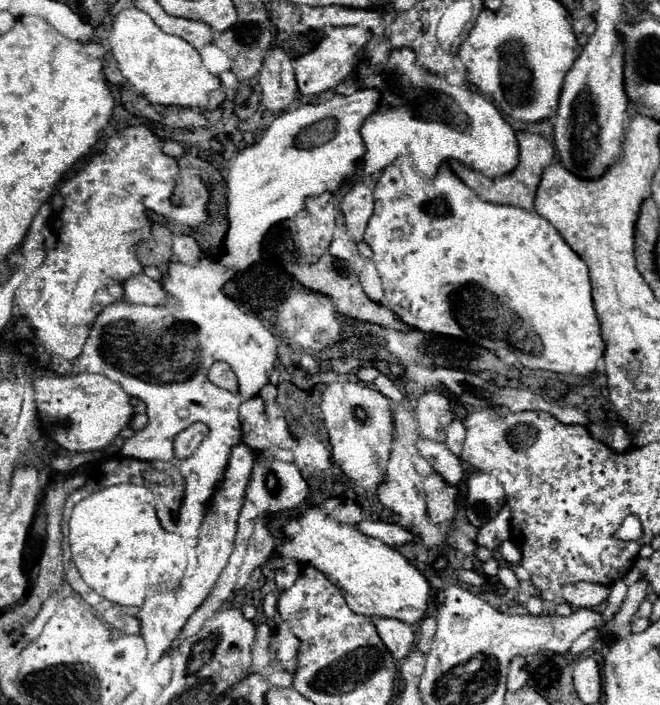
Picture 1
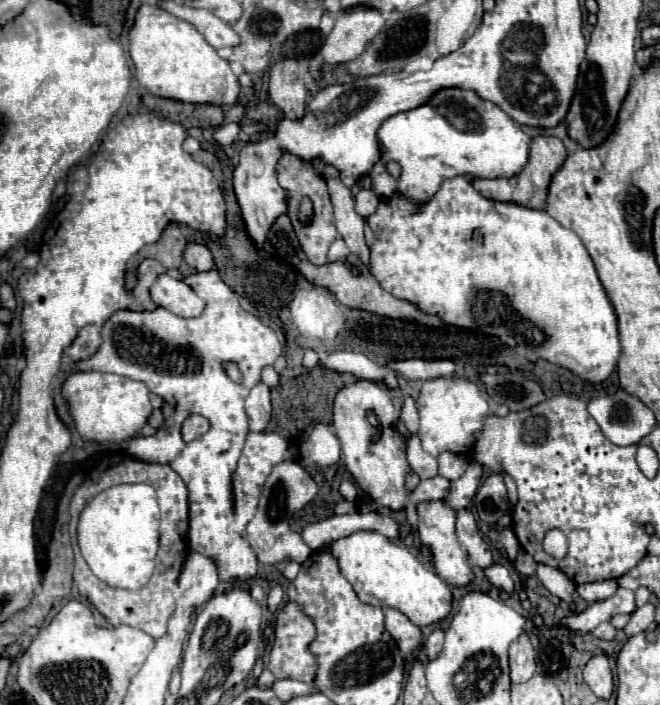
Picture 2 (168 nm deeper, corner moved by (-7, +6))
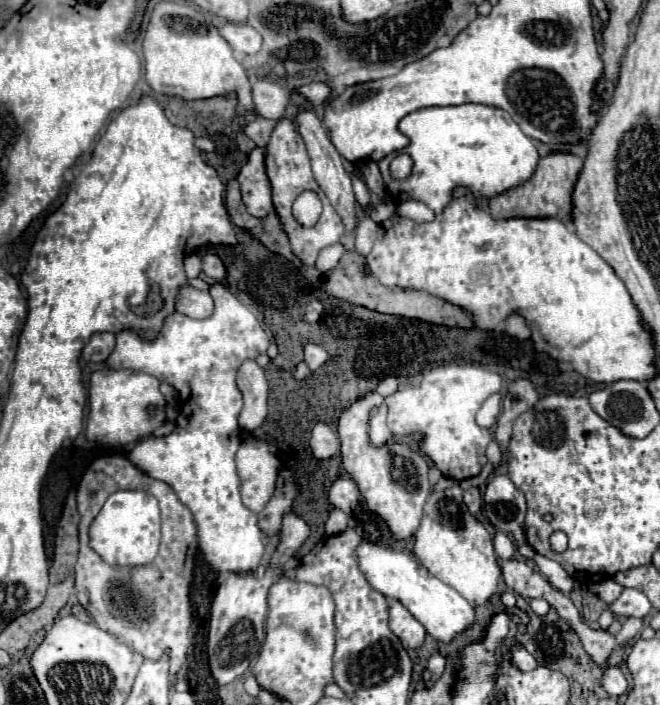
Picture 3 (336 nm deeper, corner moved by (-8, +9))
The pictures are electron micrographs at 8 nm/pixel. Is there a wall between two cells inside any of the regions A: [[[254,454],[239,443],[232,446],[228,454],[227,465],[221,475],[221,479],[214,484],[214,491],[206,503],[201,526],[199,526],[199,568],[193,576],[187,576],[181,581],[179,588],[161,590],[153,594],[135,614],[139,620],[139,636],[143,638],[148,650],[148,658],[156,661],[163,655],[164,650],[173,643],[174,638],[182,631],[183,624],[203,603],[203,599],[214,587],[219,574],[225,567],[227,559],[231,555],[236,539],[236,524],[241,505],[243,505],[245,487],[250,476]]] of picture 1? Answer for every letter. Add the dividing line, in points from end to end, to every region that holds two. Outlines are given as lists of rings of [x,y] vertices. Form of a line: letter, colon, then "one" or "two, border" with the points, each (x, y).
A: one

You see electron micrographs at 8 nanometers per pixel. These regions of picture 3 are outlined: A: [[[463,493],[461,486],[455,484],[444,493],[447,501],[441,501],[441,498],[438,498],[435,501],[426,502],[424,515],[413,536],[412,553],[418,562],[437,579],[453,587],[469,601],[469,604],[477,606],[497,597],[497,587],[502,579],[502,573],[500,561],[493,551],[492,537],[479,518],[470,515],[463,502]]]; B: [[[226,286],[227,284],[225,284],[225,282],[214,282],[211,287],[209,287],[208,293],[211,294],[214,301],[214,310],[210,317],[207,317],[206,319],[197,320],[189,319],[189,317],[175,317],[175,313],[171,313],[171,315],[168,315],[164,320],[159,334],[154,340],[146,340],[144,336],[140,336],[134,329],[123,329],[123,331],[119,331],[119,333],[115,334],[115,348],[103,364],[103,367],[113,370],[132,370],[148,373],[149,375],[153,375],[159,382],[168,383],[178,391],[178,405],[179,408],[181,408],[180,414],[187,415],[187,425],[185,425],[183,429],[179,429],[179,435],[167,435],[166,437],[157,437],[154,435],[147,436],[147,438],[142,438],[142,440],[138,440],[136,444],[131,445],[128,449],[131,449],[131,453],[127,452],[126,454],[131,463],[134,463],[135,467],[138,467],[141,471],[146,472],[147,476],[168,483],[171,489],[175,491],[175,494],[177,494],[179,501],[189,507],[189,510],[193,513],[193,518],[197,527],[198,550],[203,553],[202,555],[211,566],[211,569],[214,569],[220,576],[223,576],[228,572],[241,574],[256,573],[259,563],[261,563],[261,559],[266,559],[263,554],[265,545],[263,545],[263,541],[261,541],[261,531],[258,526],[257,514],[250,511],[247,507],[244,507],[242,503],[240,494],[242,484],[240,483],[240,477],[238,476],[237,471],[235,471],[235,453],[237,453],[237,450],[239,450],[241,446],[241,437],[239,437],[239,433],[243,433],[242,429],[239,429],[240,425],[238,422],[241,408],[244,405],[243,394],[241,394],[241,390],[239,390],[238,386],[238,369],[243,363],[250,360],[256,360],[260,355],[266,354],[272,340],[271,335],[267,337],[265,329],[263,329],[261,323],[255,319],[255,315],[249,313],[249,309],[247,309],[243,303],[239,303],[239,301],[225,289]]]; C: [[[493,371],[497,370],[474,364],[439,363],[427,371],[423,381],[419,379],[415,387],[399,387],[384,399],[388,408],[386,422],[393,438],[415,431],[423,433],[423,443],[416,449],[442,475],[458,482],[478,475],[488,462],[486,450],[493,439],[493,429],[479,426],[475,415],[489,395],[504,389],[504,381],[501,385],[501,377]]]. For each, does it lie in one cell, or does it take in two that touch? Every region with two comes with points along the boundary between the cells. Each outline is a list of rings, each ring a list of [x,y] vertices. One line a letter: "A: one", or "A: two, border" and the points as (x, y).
A: one
B: one
C: one

